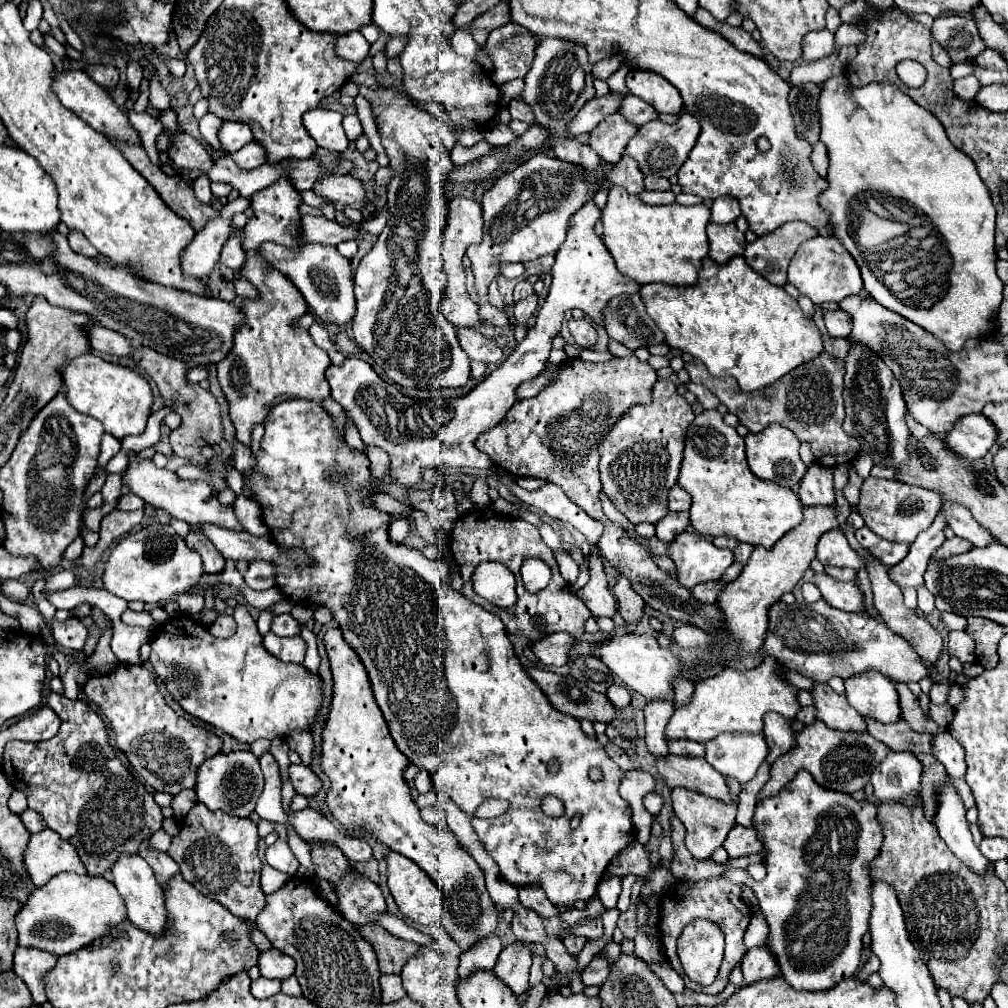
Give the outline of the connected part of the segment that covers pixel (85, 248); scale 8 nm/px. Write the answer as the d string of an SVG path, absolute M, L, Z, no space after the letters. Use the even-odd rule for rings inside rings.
M70 230L70 232L68 232L68 240L70 240L70 246L72 246L74 252L78 252L78 254L82 254L82 256L88 256L88 258L98 256L98 250L86 240L86 236L82 236L82 232Z

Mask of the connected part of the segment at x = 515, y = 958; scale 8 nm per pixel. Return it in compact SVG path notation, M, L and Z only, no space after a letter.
M514 942L500 952L492 972L514 992L514 996L520 996L528 990L530 964L532 964L530 948L522 942Z

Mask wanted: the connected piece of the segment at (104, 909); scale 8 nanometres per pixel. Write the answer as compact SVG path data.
M64 872L42 888L36 888L16 916L18 944L54 952L58 956L90 946L112 928L126 922L126 904L114 884L102 876L78 876Z

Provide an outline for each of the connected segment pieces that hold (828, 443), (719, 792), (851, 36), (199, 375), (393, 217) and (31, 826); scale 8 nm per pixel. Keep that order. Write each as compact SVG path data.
M828 352L818 354L814 360L800 364L774 384L754 392L742 392L738 388L738 382L730 376L710 376L710 372L700 360L692 360L684 368L688 370L692 382L706 386L714 396L718 396L718 400L728 408L728 412L738 416L740 424L744 424L750 432L762 432L762 428L766 428L768 424L778 422L792 430L800 442L808 442L816 462L824 466L848 464L860 452L860 444L842 430L842 422L846 416L842 400L846 366L842 360L830 356Z
M668 754L664 762L658 760L658 774L670 788L686 786L694 792L726 800L730 804L730 788L726 778L704 758L680 758Z
M842 24L836 32L834 32L834 38L836 38L836 46L844 46L844 44L852 44L852 46L860 46L860 42L864 40L864 30L862 26L852 26L852 24Z
M199 364L193 369L189 369L187 372L187 380L195 384L199 384L202 380L206 380L208 377L209 373L205 364Z
M372 90L372 94L366 96L372 104L372 112L376 116L376 122L380 122L380 134L382 134L382 146L390 158L390 168L394 170L394 178L390 180L388 184L388 208L390 208L390 220L388 220L388 226L382 230L382 234L378 236L378 242L374 244L374 248L360 260L358 268L356 268L356 274L354 274L354 294L356 294L356 314L354 314L354 320L352 320L352 330L354 330L354 340L374 358L374 362L378 364L378 368L384 372L384 376L388 380L392 380L394 384L400 384L404 388L440 388L440 386L450 386L450 388L458 388L458 386L464 386L470 378L470 358L466 356L466 352L460 348L458 344L458 338L456 338L456 328L442 316L440 312L440 300L442 300L442 294L444 294L444 288L446 288L446 274L442 270L442 234L444 234L444 228L446 228L446 218L448 218L448 200L446 200L446 194L444 194L444 188L446 188L446 176L452 172L454 164L450 160L450 154L446 152L438 132L440 132L440 126L442 122L438 118L434 118L432 114L428 112L422 112L418 110L408 98L402 98L398 92L394 90Z
M26 810L20 818L22 818L24 826L28 828L28 832L32 832L32 834L34 834L34 832L42 832L42 830L46 828L42 816L38 816L38 812L34 812L34 810Z

